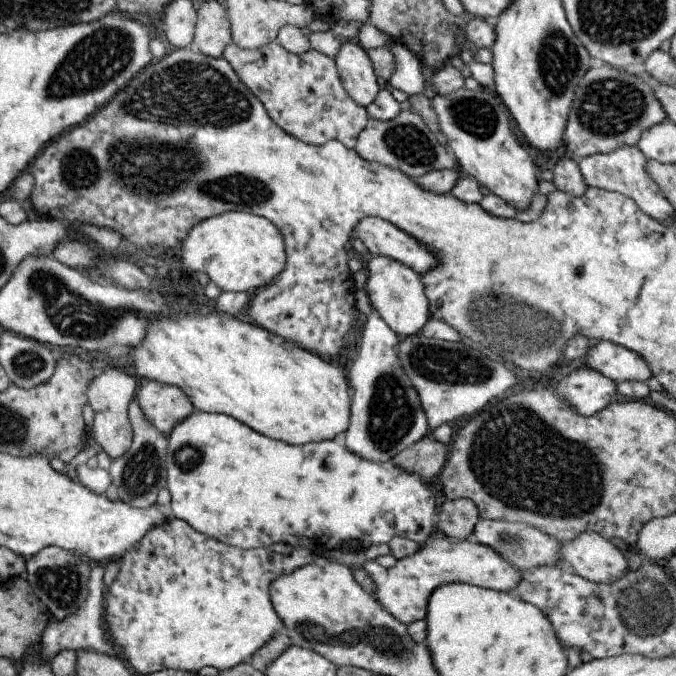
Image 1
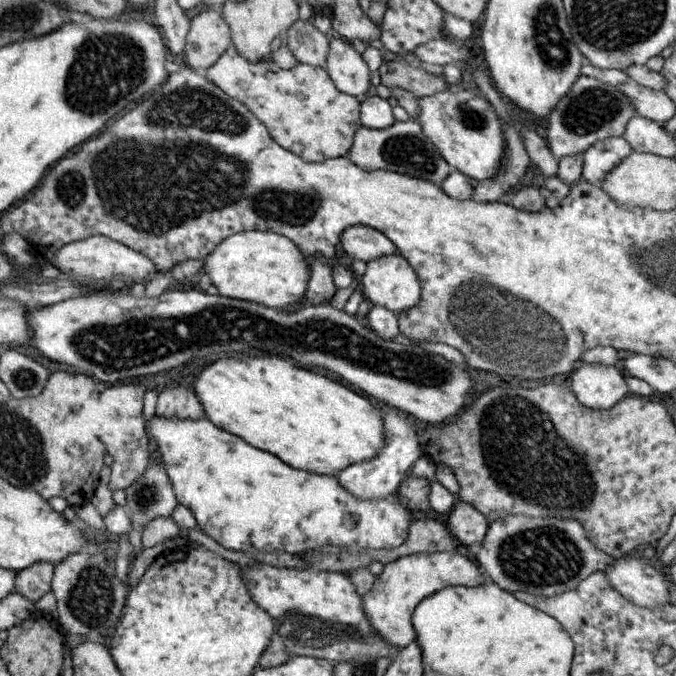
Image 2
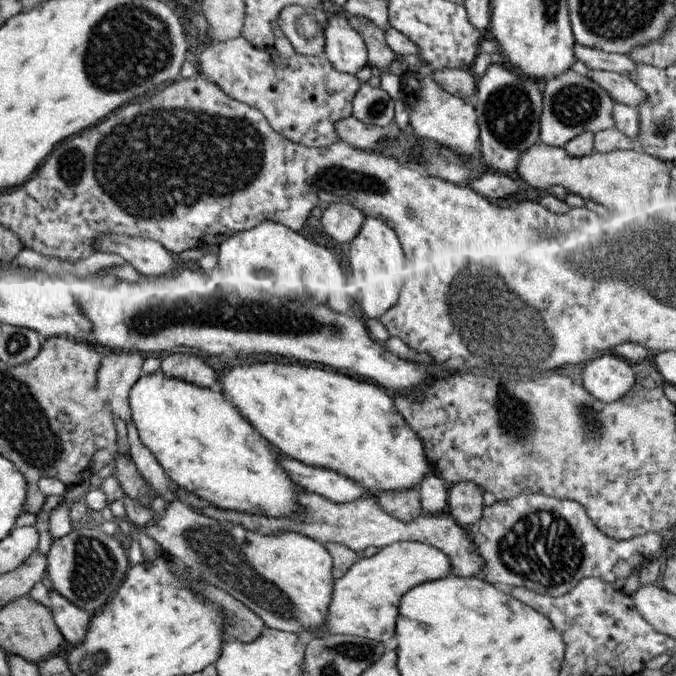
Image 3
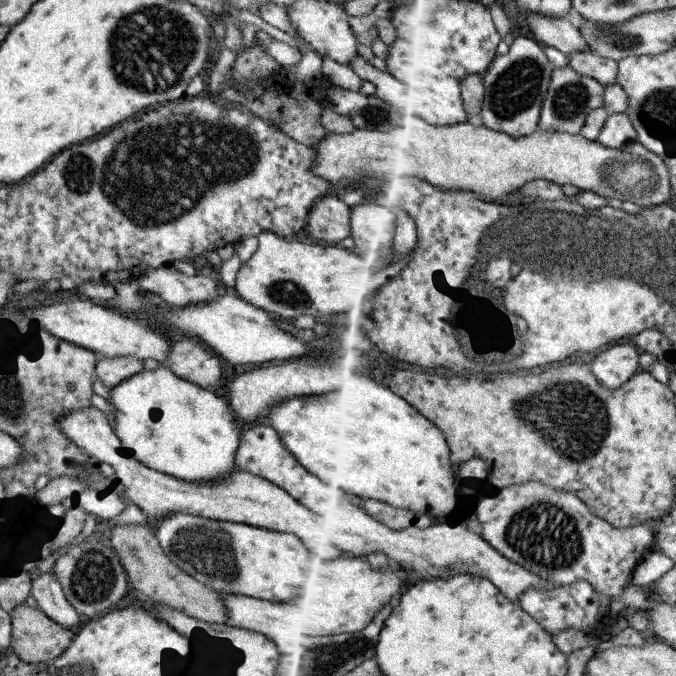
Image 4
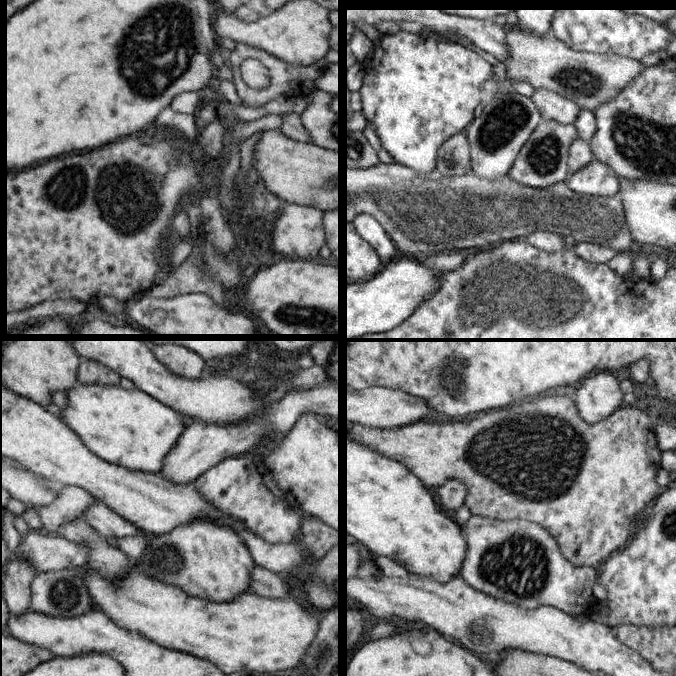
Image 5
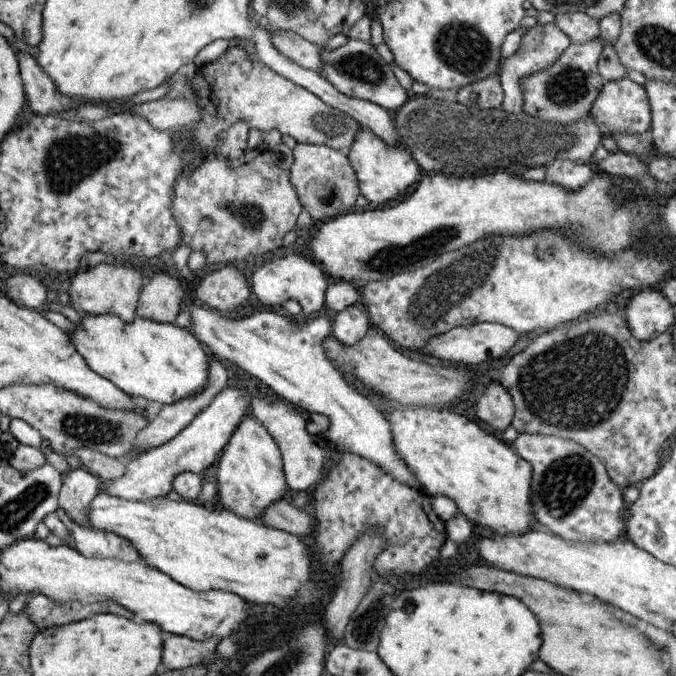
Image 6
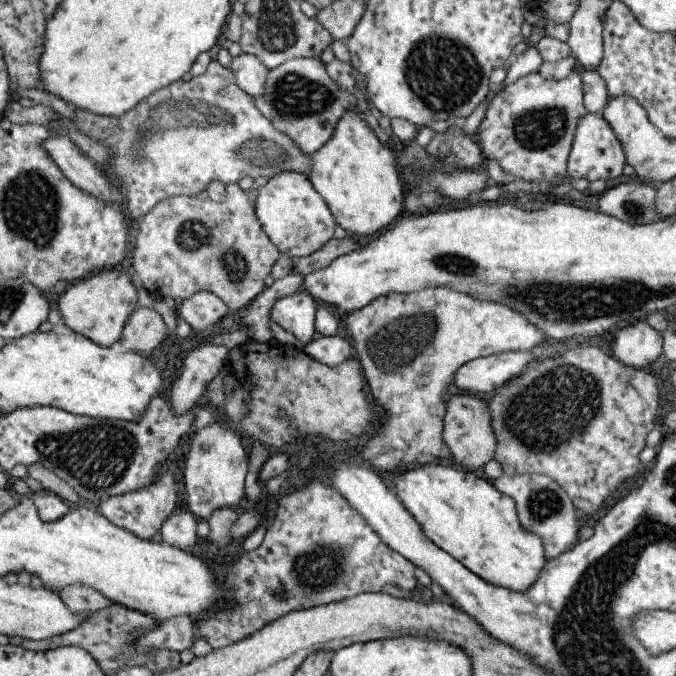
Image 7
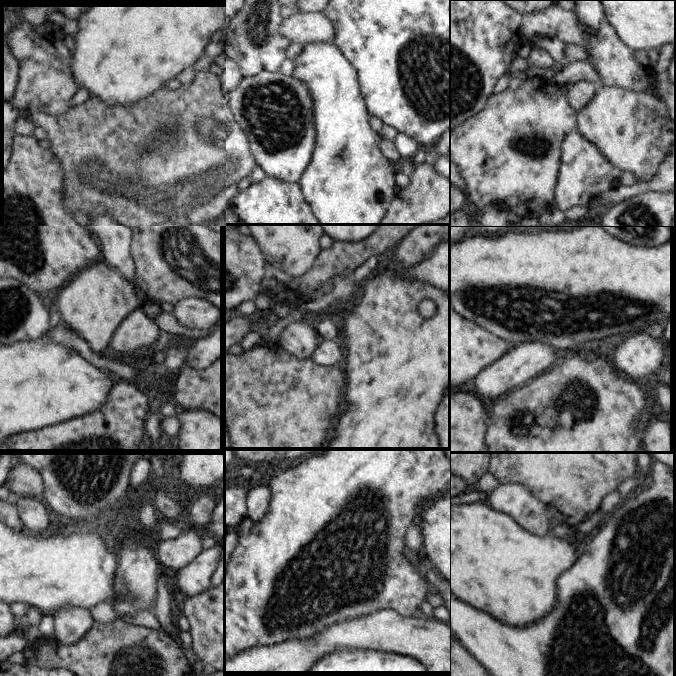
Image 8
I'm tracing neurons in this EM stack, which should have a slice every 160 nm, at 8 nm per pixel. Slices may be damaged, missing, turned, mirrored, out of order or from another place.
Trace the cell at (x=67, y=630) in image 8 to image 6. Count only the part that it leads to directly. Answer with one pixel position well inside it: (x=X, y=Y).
(x=95, y=545)

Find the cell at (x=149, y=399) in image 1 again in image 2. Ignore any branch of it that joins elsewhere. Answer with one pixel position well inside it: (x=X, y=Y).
(x=179, y=402)

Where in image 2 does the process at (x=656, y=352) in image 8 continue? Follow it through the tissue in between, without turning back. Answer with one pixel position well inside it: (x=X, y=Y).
(x=599, y=387)

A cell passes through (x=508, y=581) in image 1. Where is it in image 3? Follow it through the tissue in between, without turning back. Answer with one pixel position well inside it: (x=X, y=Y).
(x=364, y=601)

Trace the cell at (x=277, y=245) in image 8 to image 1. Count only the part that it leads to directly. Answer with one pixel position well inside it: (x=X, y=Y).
(x=380, y=237)

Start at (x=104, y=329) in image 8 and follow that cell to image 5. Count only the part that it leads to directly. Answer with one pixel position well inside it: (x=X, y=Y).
(x=41, y=361)

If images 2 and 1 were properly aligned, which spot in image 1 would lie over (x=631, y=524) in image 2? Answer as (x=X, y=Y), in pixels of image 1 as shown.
(x=622, y=522)

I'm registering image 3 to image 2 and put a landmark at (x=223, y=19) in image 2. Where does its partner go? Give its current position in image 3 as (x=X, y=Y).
(x=227, y=3)

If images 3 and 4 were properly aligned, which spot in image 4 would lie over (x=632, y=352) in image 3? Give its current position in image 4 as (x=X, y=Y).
(x=629, y=346)

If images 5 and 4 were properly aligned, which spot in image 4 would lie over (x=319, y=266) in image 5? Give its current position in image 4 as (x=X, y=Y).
(x=340, y=250)

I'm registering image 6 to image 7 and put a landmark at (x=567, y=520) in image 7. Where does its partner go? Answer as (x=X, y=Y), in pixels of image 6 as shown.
(x=592, y=483)

